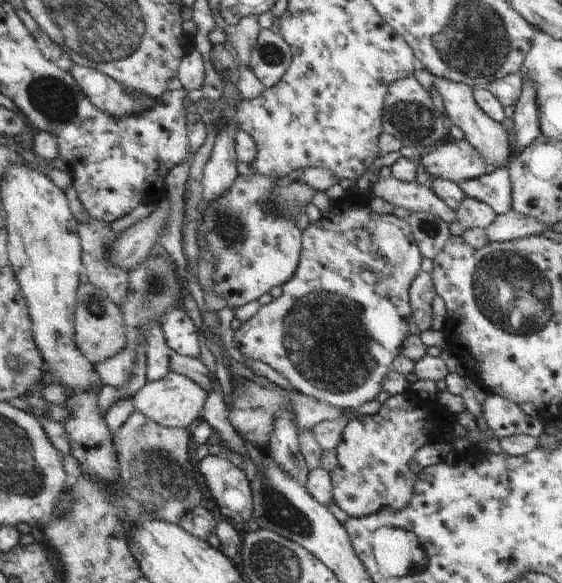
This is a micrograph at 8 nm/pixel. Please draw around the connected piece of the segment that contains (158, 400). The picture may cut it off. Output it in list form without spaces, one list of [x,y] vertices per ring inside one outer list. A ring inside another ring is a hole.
[[[169,372],[159,382],[149,382],[143,390],[139,390],[131,400],[137,406],[137,412],[143,412],[147,418],[159,422],[165,428],[179,428],[179,430],[191,430],[199,420],[207,406],[207,390],[197,384],[195,380],[181,376],[177,372]]]

